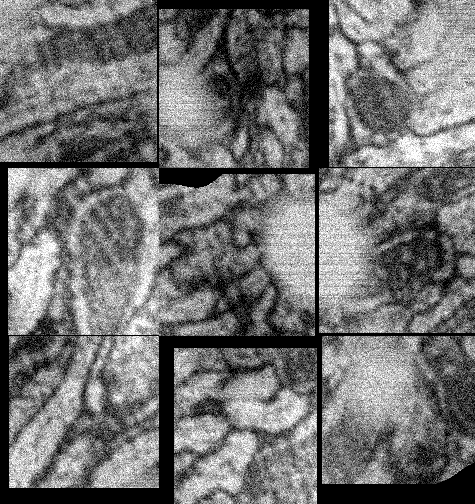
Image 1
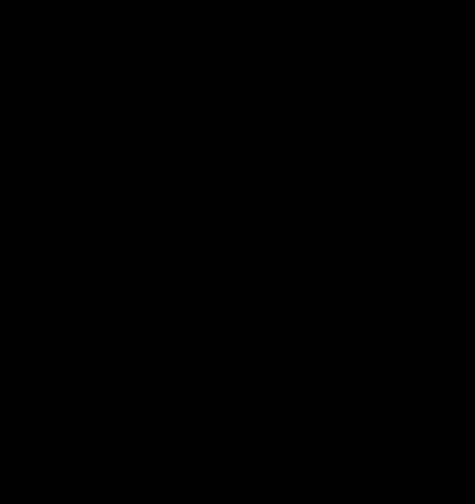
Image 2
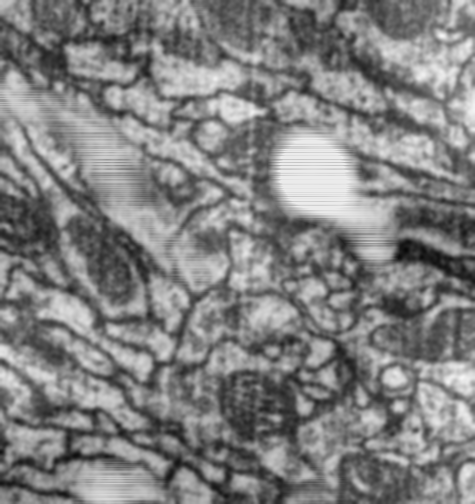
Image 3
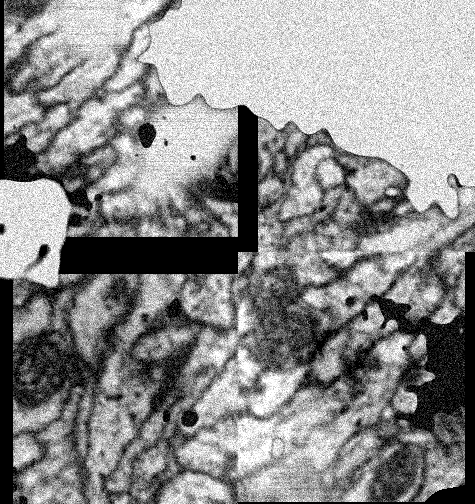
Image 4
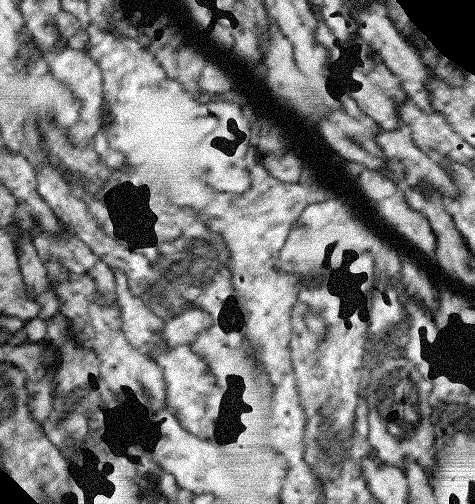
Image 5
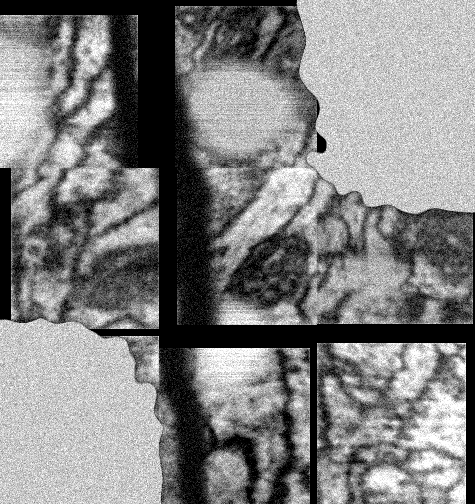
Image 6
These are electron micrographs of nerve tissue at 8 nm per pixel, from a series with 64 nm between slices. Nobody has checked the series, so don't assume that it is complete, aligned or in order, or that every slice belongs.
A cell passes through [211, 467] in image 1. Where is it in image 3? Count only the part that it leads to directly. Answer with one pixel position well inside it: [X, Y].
[176, 77]

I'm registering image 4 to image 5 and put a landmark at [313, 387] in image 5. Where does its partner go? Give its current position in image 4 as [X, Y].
[139, 394]

